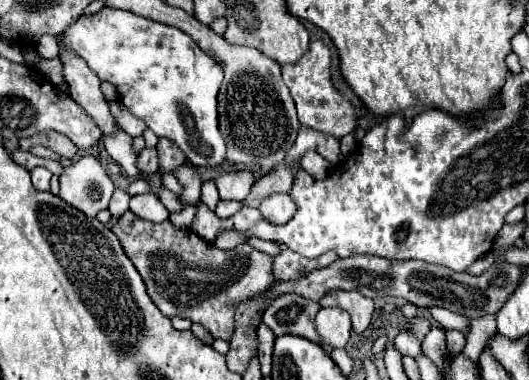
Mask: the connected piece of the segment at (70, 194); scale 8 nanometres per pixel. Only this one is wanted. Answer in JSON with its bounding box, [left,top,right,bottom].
[60,155,112,217]

